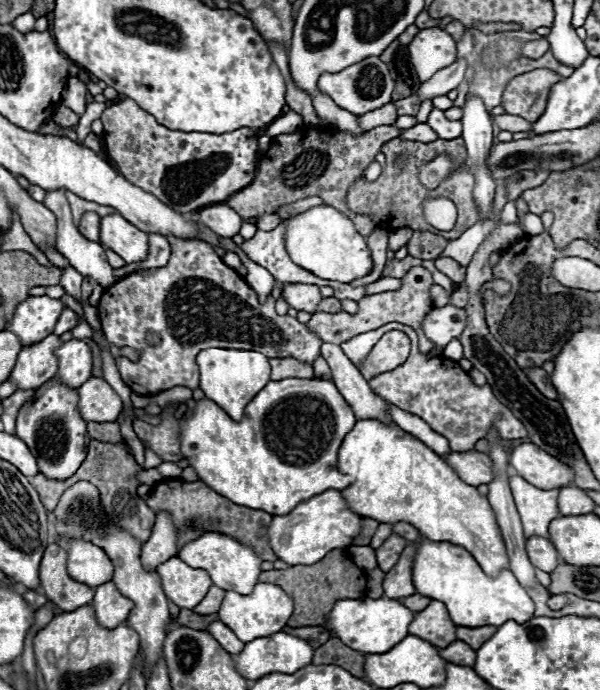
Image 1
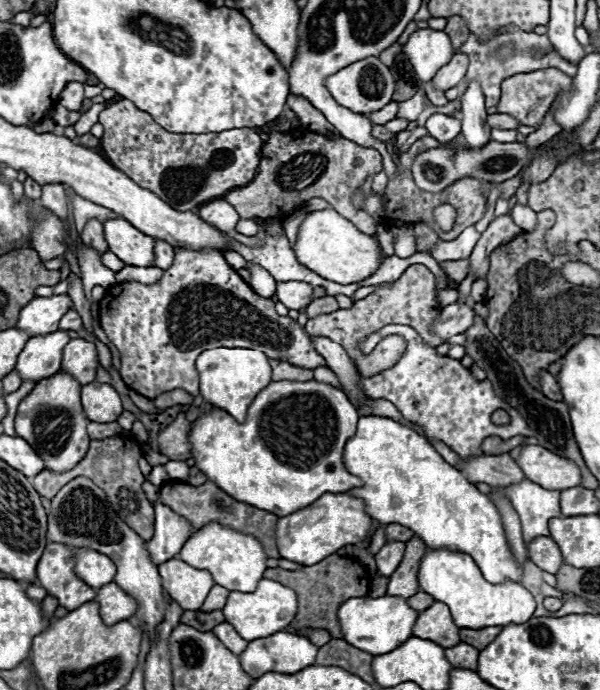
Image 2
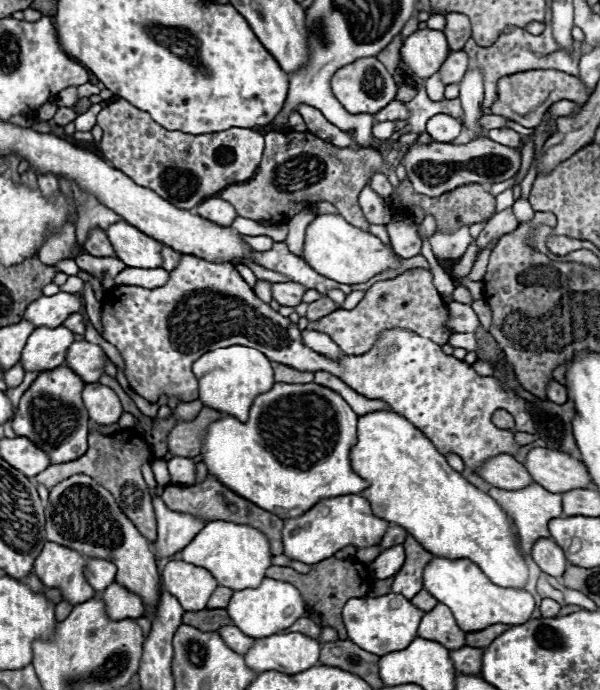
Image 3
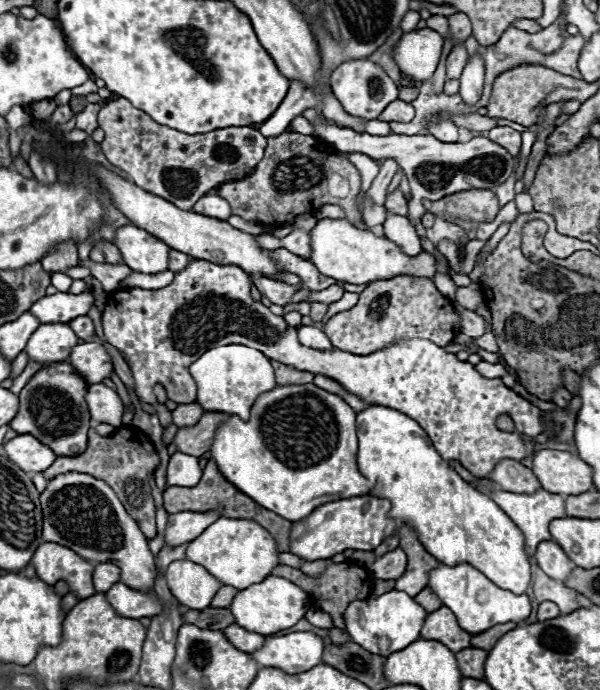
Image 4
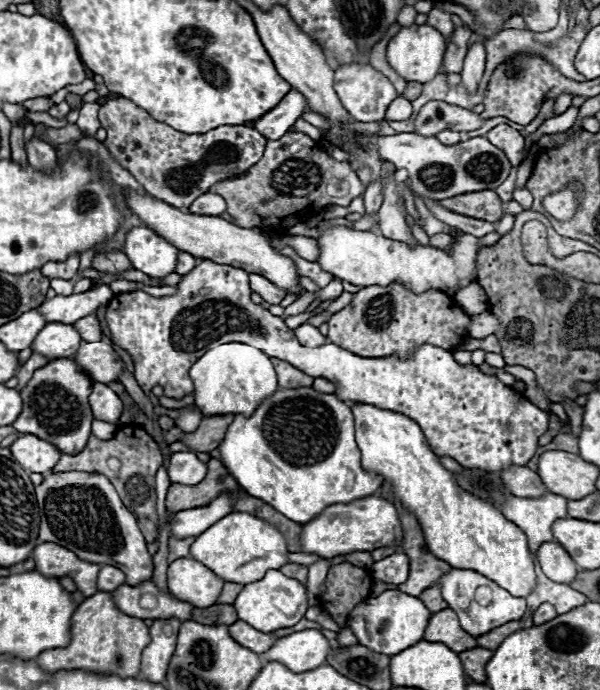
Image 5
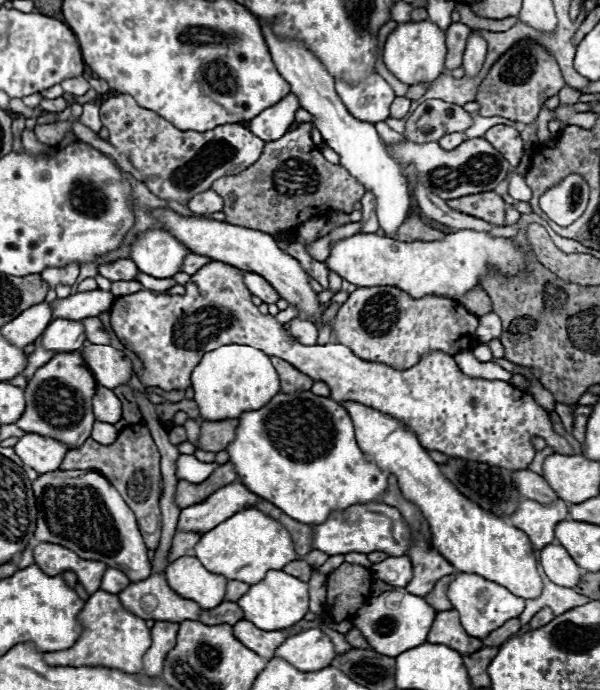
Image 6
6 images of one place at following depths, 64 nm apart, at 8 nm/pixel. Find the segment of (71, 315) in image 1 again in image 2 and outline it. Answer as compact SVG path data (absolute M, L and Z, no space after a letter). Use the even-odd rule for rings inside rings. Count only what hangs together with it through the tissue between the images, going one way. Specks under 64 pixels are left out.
M68 310L68 312L64 314L64 318L60 320L60 328L64 328L64 330L74 330L74 332L82 330L82 320L80 320L78 312L76 312L76 310Z

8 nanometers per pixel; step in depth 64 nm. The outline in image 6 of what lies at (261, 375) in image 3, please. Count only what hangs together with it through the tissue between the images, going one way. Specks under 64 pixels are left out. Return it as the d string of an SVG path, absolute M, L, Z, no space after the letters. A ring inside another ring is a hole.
M230 344L204 354L192 372L192 388L202 420L228 420L240 418L248 410L264 408L280 392L280 380L264 352L250 346Z

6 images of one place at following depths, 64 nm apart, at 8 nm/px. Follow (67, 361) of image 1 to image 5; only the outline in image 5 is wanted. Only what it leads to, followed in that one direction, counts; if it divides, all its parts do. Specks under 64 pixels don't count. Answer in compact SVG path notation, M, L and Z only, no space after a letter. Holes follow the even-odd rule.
M82 342L74 358L80 368L100 384L118 382L120 374L126 370L124 360L118 356L112 344L106 342Z

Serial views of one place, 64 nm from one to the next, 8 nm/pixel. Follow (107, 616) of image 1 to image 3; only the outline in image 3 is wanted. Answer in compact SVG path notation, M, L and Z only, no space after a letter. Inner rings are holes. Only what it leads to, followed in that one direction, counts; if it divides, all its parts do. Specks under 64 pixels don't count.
M116 582L110 584L110 586L100 594L100 598L104 600L106 612L108 612L108 616L110 616L112 620L140 618L140 616L144 616L144 614L150 610L138 594L126 590L124 586L120 586L120 584L116 584Z

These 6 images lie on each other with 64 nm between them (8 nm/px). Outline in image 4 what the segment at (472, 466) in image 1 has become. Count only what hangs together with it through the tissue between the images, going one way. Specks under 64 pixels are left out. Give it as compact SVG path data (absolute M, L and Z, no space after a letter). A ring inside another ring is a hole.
M502 460L490 474L490 480L494 480L502 490L506 492L516 492L516 494L532 494L540 490L540 482L534 476L530 468L526 468L520 462L514 460Z

